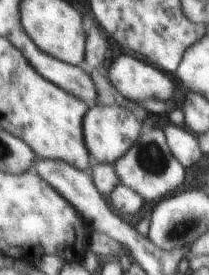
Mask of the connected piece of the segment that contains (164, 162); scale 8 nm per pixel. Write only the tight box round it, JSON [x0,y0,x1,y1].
[114,124,186,202]

